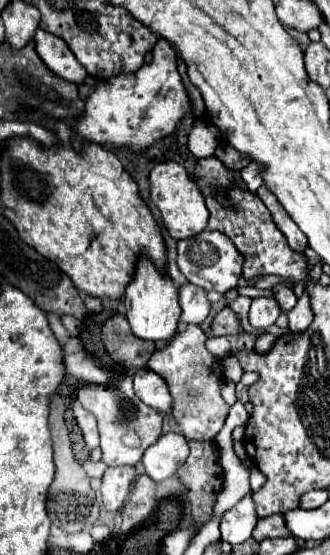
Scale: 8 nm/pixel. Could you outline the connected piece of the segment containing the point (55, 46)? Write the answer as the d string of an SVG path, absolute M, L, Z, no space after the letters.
M38 29L36 37L36 51L42 57L42 61L48 65L48 69L52 69L58 77L64 77L66 81L72 83L82 83L84 77L88 75L86 69L78 63L78 59L70 53L66 41L62 41L60 37Z

